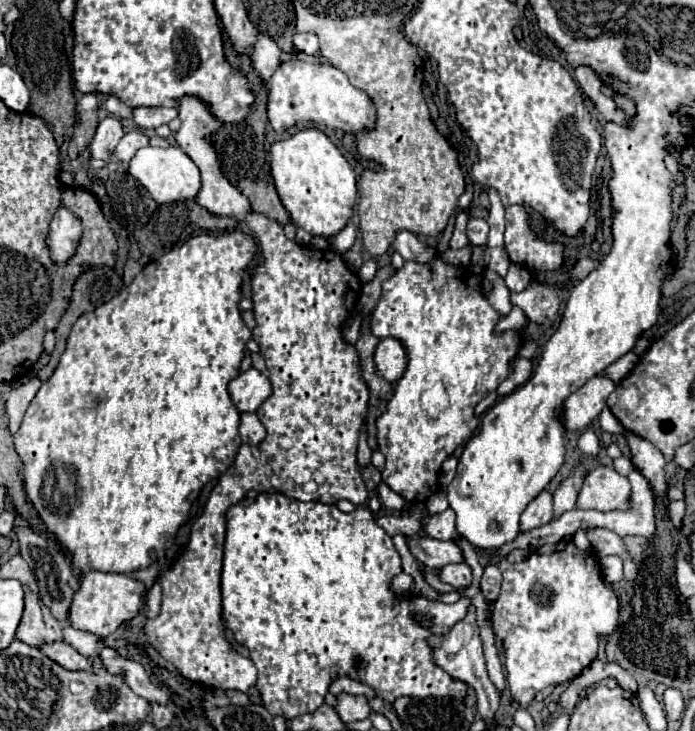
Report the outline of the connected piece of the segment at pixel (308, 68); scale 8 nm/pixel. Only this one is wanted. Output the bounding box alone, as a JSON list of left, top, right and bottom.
[267,58,375,134]

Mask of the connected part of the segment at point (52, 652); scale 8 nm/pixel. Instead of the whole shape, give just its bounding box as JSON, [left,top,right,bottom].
[39,640,89,670]

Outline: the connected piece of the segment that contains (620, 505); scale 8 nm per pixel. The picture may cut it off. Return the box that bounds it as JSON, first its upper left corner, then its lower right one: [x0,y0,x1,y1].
[577,466,631,510]

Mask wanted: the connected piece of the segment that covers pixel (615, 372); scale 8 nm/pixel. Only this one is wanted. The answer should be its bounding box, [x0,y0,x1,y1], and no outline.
[605,352,639,384]

